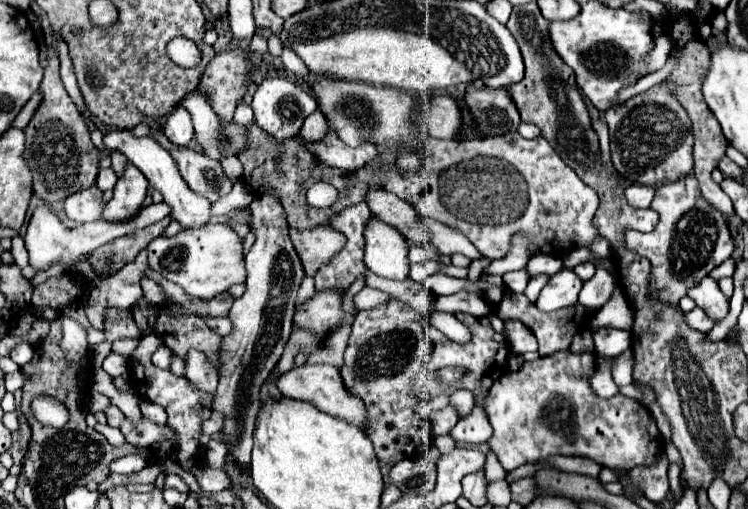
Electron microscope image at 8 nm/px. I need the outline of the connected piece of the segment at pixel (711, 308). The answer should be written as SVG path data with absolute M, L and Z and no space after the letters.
M704 278L698 286L694 286L688 292L690 298L694 298L694 302L718 324L720 320L724 320L730 312L730 300L722 294L720 286L716 280L712 278Z

